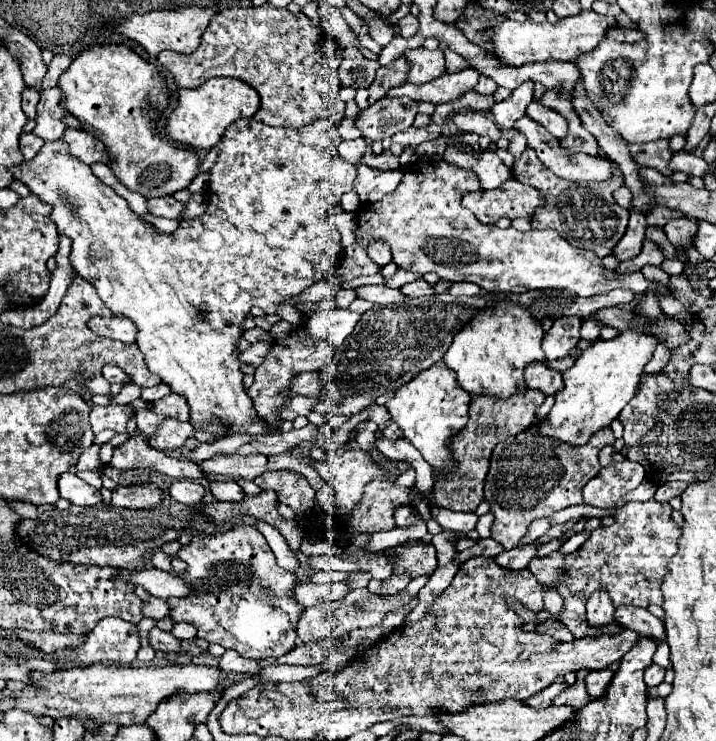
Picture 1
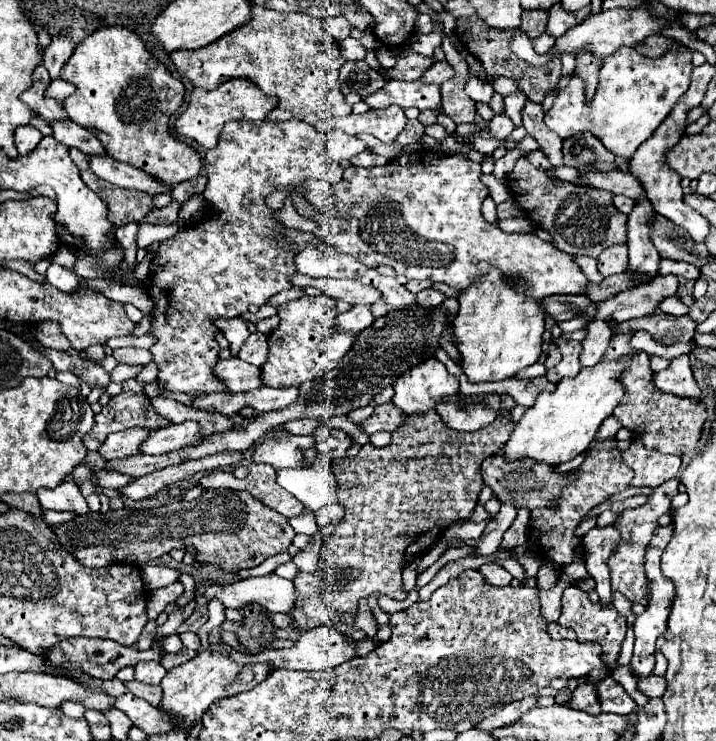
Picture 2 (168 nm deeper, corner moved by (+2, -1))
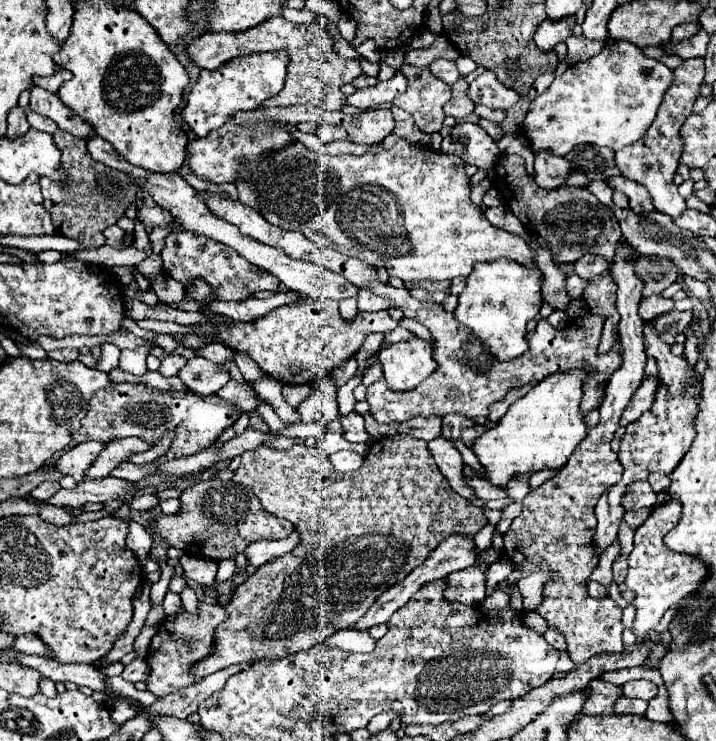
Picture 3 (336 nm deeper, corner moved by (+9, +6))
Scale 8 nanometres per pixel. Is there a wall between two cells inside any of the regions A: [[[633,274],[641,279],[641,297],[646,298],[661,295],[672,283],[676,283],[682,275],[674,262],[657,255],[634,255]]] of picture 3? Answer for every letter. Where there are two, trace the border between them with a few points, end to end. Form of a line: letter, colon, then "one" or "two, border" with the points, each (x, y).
A: one

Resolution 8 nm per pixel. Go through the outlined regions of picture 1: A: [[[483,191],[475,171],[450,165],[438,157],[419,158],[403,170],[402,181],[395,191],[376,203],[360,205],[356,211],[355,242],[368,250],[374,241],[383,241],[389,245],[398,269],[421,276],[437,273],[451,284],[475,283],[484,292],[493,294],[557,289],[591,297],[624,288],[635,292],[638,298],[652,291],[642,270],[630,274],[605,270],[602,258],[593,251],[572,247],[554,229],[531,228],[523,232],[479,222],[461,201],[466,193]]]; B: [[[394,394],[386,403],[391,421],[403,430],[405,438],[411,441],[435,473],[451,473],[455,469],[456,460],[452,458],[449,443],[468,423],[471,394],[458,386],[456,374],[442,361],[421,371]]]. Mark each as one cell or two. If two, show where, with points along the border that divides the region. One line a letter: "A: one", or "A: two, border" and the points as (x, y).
A: one
B: one

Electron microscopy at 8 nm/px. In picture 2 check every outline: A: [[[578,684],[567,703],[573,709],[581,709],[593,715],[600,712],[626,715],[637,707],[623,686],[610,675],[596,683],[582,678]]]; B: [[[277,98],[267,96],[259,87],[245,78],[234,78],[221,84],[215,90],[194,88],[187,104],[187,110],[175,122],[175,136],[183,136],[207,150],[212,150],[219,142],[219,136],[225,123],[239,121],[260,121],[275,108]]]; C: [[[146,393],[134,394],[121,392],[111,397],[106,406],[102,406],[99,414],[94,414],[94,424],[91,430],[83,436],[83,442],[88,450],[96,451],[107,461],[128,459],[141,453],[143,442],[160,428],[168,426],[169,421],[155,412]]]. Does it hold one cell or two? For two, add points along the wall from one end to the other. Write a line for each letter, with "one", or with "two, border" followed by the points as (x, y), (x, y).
A: two, border (595, 683), (595, 695), (598, 698), (599, 708), (602, 711)
B: one
C: two, border (163, 427), (161, 425), (153, 427), (137, 425), (114, 431), (97, 449)

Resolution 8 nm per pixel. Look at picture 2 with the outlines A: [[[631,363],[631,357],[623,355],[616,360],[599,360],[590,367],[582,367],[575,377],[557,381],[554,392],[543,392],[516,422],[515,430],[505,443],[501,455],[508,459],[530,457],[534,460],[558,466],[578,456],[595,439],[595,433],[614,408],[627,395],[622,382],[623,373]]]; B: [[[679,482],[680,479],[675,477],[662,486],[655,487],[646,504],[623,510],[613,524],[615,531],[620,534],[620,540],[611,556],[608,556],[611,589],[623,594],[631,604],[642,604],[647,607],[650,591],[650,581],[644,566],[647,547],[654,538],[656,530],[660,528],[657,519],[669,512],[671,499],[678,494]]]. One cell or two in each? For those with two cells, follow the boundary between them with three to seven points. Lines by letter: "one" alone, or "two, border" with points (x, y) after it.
A: one
B: one

